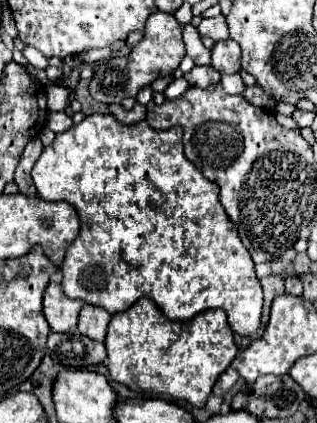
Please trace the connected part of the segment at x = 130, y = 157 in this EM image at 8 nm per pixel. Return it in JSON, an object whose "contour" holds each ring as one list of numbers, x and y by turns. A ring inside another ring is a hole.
{"contour":[[94,113,84,117,82,123,72,125,68,131,58,133,56,139,44,147,40,159,36,161,34,169,32,169,32,179,34,185,38,189,38,197,42,197,44,201,66,201,70,205,76,207,78,215,80,215,80,235,76,237,76,241,68,247,64,263,62,263,62,289,68,297,72,299,82,299,84,303,90,305,98,305,104,307,106,311,120,313,126,311,132,303,136,303,140,297,148,297,152,299,162,313,172,319,172,321,188,321,192,319,196,313,204,311,204,309,224,309,228,315,228,323,230,329,242,337,254,335,260,327,260,311,262,311,262,287,260,281,254,273,254,263,248,255,248,249,242,245,240,235,236,231,236,225,228,219,226,211,220,205,218,199,218,185,208,181,204,175,200,175,200,171,184,157,184,149,182,149,182,129,180,127,172,127,168,131,156,131,152,129,146,121,138,121,134,125,126,125,120,123,114,115,102,115,102,113]]}

